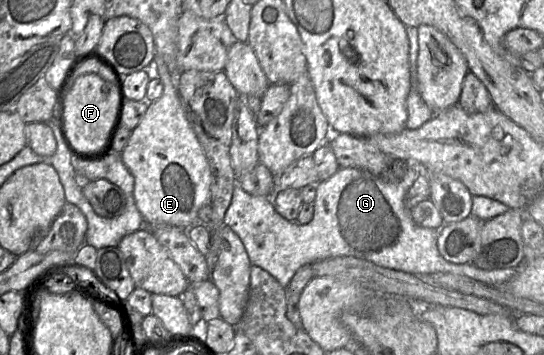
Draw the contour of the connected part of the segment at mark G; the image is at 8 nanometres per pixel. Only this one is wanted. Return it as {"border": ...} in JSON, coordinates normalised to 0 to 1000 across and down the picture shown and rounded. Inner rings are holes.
{"border":[[[750,456],[752,473],[739,507],[728,515],[710,513],[678,482],[662,473],[623,473],[607,501],[585,513],[577,575],[577,608],[564,631],[550,631],[518,611],[504,586],[496,555],[458,546],[434,518],[421,586],[412,611],[419,634],[443,673],[458,721],[461,746],[480,752],[528,811],[540,772],[557,746],[623,721],[649,721],[676,732],[691,746],[743,763],[754,772],[790,772],[801,766],[857,775],[879,763],[921,763],[921,758],[888,761],[868,741],[829,741],[818,732],[803,699],[807,648],[774,639],[765,631],[754,592],[744,583],[744,555],[772,490],[779,485],[768,459]]]}

